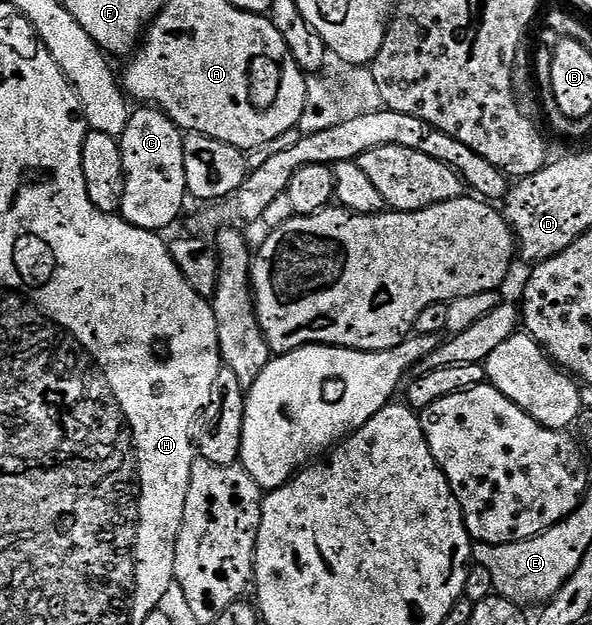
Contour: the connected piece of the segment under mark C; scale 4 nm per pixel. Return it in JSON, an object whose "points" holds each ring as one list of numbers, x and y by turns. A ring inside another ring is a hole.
{"points":[[142,105,131,110,128,125,120,136,124,157,124,197,120,214,132,225,162,233,181,217,182,206,188,202,183,136,182,128,157,107]]}

